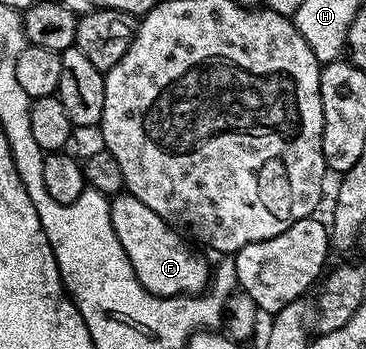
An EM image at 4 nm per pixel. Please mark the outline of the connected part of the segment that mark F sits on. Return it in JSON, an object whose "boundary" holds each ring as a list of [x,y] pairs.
{"boundary":[[[120,193],[111,199],[111,220],[113,233],[117,233],[117,241],[121,241],[121,249],[125,249],[125,257],[129,257],[133,273],[137,273],[137,281],[141,281],[146,291],[161,297],[173,297],[197,295],[208,290],[212,264],[207,264],[198,255],[200,252],[180,232],[157,217],[149,205],[137,201],[137,197],[130,193]]]}

